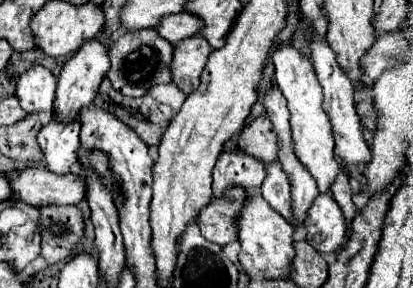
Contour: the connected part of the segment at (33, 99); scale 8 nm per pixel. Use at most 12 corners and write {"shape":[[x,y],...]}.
{"shape":[[42,65],[16,85],[28,113],[52,111],[56,77]]}

